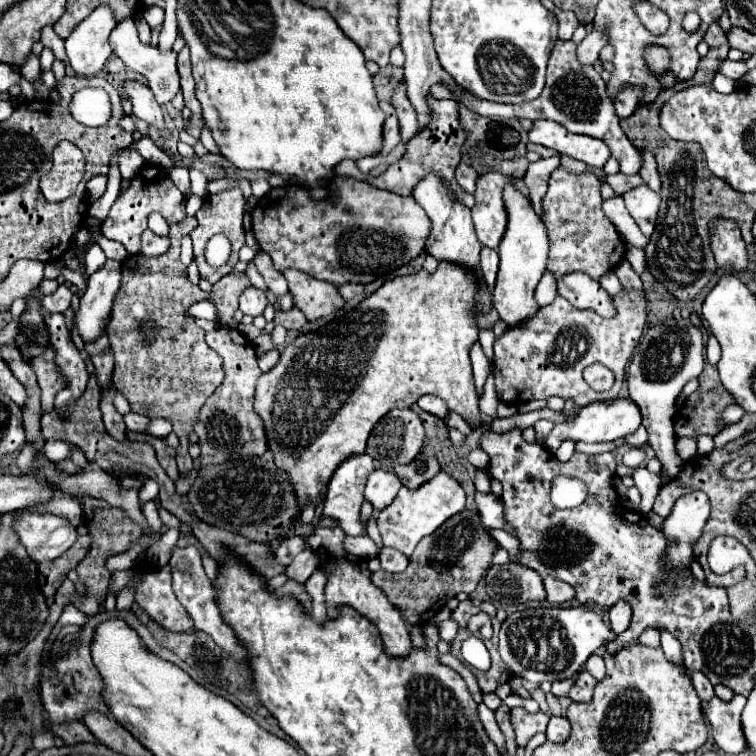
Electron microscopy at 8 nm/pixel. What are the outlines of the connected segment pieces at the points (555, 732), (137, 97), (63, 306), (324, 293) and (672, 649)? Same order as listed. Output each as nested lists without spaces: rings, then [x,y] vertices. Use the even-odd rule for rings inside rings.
[[[552,715],[552,717],[550,717],[550,723],[548,723],[546,735],[548,735],[548,739],[554,741],[554,743],[566,741],[568,735],[570,735],[570,723],[568,723],[568,719],[562,717],[562,715],[560,715],[560,717]]]
[[[128,81],[126,83],[126,93],[128,93],[128,99],[132,101],[132,111],[136,117],[140,119],[146,119],[150,121],[162,135],[164,141],[170,141],[170,135],[168,135],[168,129],[166,129],[166,123],[164,123],[164,117],[162,113],[158,111],[160,105],[156,103],[152,91],[140,83],[134,83],[134,81]]]
[[[60,285],[52,295],[42,299],[42,307],[44,311],[50,313],[64,313],[70,307],[70,299],[72,299],[72,291],[66,285]]]
[[[286,269],[282,275],[288,281],[294,305],[308,317],[308,321],[318,321],[328,313],[336,313],[344,307],[344,301],[338,295],[338,287],[332,283],[322,283],[320,279],[294,269]]]
[[[662,631],[662,649],[664,649],[664,655],[666,655],[674,665],[684,667],[680,643],[678,643],[678,639],[674,639],[674,637],[672,637],[670,633],[666,633],[666,631]]]

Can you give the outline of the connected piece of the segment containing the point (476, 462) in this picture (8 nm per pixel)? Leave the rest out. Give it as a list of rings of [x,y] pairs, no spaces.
[[[478,447],[478,449],[474,449],[472,453],[470,453],[470,463],[476,467],[476,469],[486,469],[486,465],[488,465],[488,453],[482,449],[482,447]]]

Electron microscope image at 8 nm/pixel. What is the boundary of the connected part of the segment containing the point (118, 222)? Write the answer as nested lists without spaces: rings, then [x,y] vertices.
[[[146,167],[142,171],[142,175],[139,173],[138,177],[132,180],[128,189],[121,191],[116,203],[112,205],[108,217],[102,223],[102,233],[108,239],[120,241],[130,255],[134,255],[134,251],[140,251],[140,247],[142,247],[140,235],[148,227],[150,211],[162,213],[162,217],[166,219],[168,225],[178,223],[178,221],[182,221],[186,217],[186,197],[180,193],[180,189],[174,183],[156,181],[158,177],[164,177],[164,171],[160,167]]]

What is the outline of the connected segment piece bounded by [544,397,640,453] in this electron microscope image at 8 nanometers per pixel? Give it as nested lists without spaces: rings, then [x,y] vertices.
[[[614,399],[608,403],[588,403],[584,407],[578,407],[576,413],[572,413],[566,421],[556,423],[554,429],[550,431],[550,435],[544,441],[544,447],[554,453],[558,449],[558,445],[564,439],[572,439],[572,441],[584,441],[584,443],[600,443],[600,441],[616,441],[622,439],[624,435],[636,431],[640,425],[640,411],[636,407],[634,401],[630,399]]]

